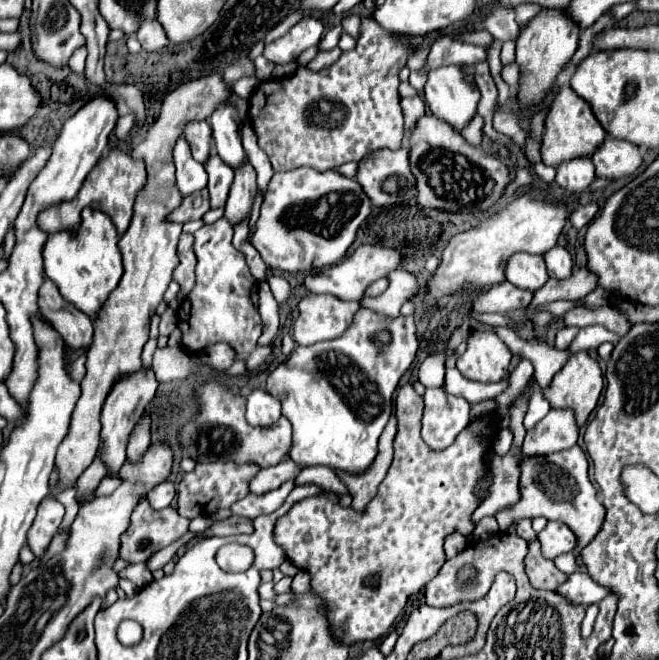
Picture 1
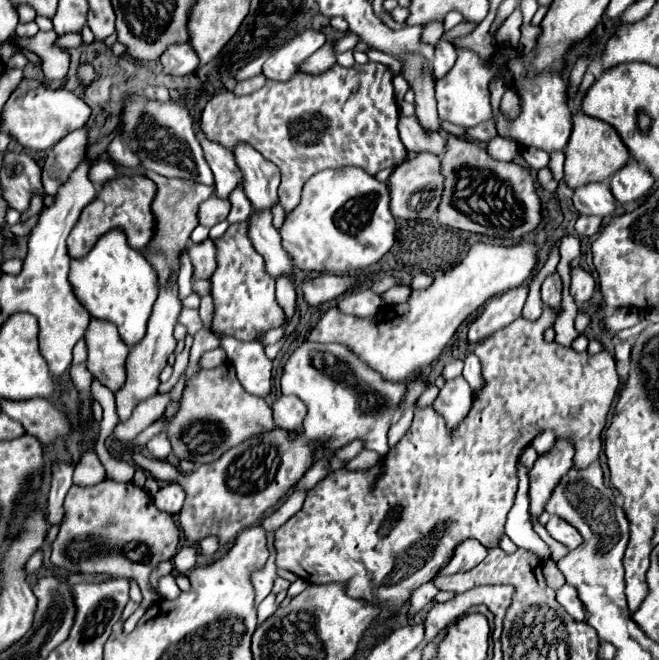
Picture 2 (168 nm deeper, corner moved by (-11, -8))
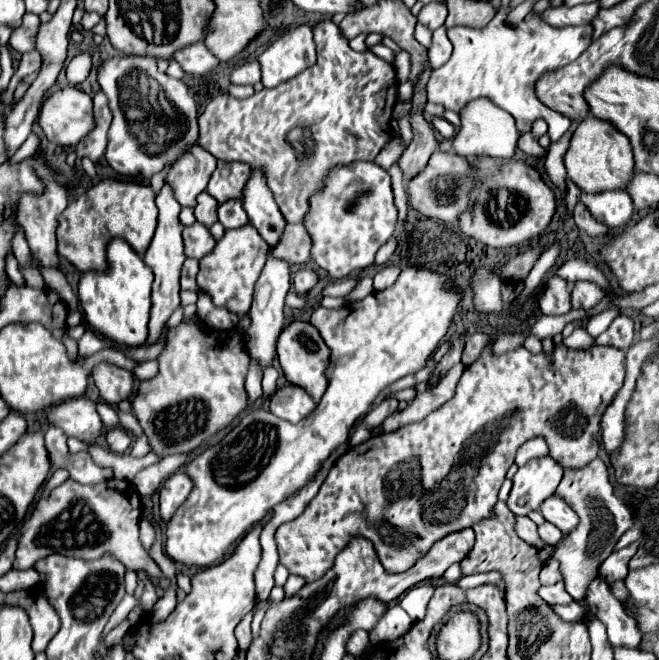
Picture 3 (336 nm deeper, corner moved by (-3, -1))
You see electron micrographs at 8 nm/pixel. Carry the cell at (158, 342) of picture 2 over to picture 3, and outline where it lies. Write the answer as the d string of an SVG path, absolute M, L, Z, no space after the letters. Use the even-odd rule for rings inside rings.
M164 182L162 190L156 194L156 206L160 210L158 216L158 226L156 226L156 234L152 244L148 246L146 254L142 256L144 264L154 272L154 286L152 286L152 320L150 320L150 336L148 342L156 342L156 338L164 332L168 318L172 316L172 312L180 306L180 268L182 262L186 260L184 256L184 246L182 246L182 224L180 224L180 210L182 206L178 204L178 200L174 198L174 192L170 188L168 182Z

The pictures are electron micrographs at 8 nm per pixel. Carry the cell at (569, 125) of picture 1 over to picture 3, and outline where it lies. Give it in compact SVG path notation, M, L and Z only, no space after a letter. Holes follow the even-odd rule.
M588 116L584 124L576 128L570 138L570 146L564 154L564 164L568 178L578 184L584 192L606 192L606 190L624 190L634 176L634 154L630 140L618 132L610 122Z

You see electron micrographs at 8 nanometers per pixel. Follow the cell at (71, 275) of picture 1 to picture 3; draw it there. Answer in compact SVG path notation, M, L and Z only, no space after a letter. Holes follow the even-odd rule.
M120 238L112 240L108 246L108 264L108 272L86 272L80 278L78 294L82 312L88 324L112 342L124 346L142 346L148 338L148 320L152 308L152 270Z

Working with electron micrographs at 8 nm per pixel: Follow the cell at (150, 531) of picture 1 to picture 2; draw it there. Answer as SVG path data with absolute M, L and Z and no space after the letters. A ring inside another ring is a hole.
M108 477L92 487L72 485L66 495L64 509L68 511L68 519L64 519L64 527L60 527L60 533L58 533L56 541L52 543L52 557L50 557L52 565L62 571L68 571L68 573L82 571L82 573L108 573L114 577L134 577L138 581L140 589L144 591L142 607L148 609L158 599L148 585L150 571L160 561L170 561L178 551L180 529L178 529L174 517L170 513L158 511L154 507L150 493L144 491L142 487L138 487L136 483L132 483L132 481L118 483Z

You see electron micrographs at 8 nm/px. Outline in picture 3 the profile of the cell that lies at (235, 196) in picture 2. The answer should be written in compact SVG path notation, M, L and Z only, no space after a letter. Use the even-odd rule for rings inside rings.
M230 200L228 204L222 204L222 206L218 208L218 222L220 222L226 230L246 226L246 224L248 224L248 216L246 216L240 200Z

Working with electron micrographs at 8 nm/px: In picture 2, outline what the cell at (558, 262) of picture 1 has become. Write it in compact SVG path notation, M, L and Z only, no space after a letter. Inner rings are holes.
M572 267L570 271L570 293L578 305L586 303L592 297L594 291L594 279L590 273L586 273L580 267Z

